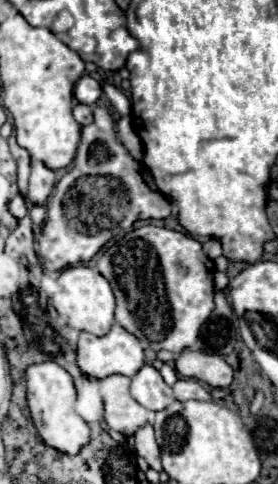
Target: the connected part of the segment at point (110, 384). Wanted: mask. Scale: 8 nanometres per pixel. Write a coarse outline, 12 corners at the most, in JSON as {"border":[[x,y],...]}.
{"border":[[129,376],[99,380],[107,426],[135,434],[153,412],[129,394]]}

